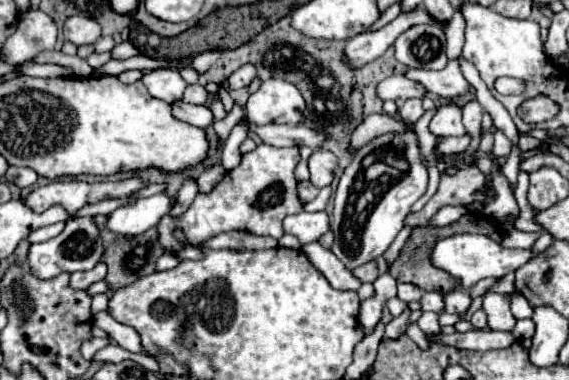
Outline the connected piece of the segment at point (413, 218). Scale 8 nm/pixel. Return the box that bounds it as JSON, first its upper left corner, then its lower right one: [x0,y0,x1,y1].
[405,156,489,226]

